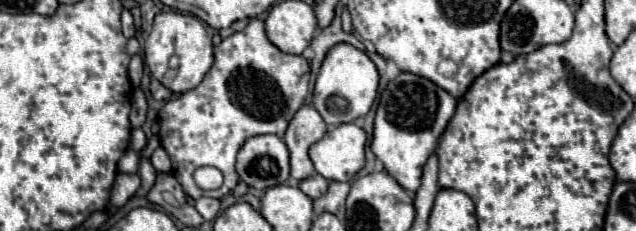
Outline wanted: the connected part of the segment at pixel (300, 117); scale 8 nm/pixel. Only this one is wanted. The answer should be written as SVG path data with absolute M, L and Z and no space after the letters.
M304 104L294 118L290 120L282 140L288 146L290 152L290 176L292 180L304 180L308 176L314 176L316 170L308 158L308 148L318 142L326 132L326 124L320 118L320 114Z

